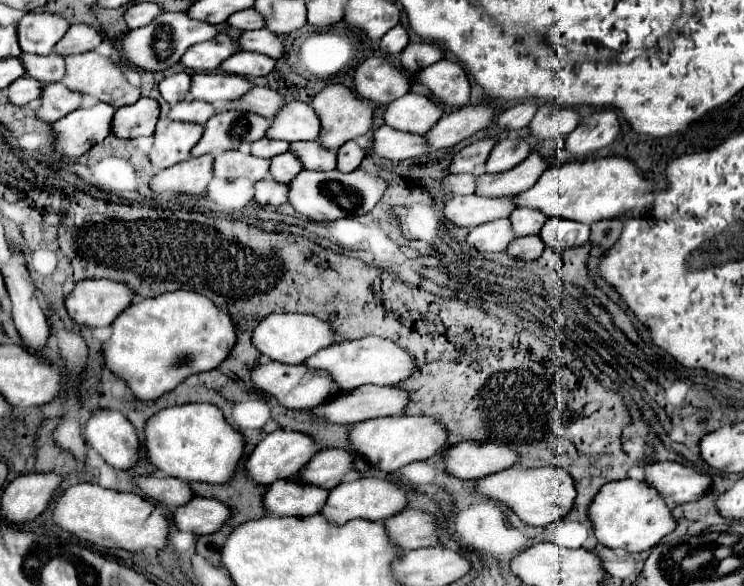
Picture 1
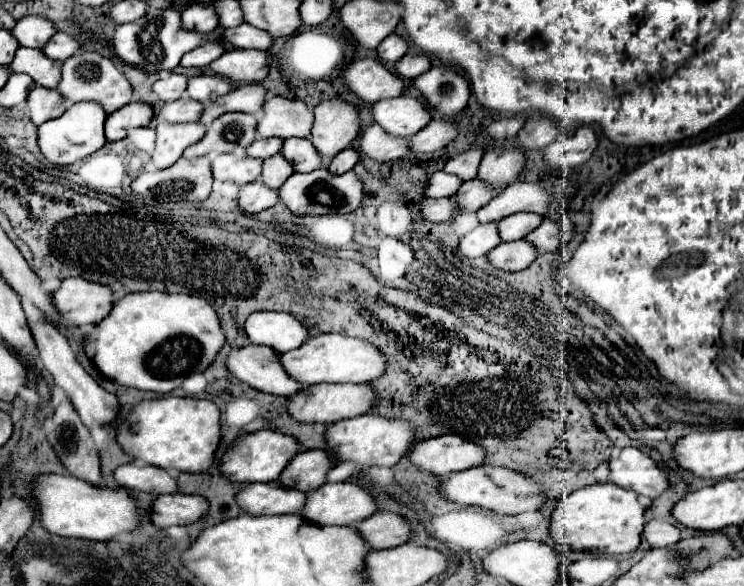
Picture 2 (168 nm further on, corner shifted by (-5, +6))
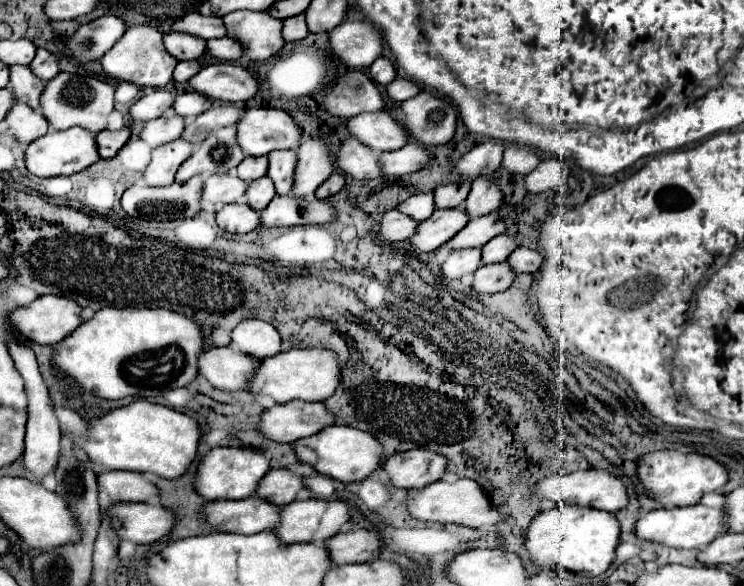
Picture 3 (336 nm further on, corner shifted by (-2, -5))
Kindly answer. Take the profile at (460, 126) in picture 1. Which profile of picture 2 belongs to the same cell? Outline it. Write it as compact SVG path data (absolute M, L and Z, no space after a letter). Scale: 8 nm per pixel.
M433 119L427 127L409 139L409 149L413 153L435 153L457 137L457 127L443 119Z

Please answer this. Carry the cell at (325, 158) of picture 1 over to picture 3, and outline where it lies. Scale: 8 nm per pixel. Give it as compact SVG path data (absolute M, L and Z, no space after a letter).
M278 150L270 152L270 166L268 166L268 176L272 178L276 192L278 194L290 194L294 188L294 172L296 172L296 150Z

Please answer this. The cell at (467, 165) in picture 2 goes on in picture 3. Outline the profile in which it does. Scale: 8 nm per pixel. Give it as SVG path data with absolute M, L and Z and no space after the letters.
M466 180L440 184L440 186L436 186L436 190L434 190L436 208L454 208L454 206L462 206L462 202L466 200L468 192L470 192L470 182L466 182Z

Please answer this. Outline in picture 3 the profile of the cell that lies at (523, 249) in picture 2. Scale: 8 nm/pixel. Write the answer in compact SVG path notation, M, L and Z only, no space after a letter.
M498 262L498 264L486 264L480 266L474 272L474 290L484 292L484 294L494 294L510 288L514 282L516 272L508 262Z

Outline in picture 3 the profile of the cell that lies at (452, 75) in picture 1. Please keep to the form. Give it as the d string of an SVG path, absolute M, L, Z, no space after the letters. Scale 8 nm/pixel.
M430 90L418 92L414 98L402 102L408 132L424 146L438 146L452 140L456 132L456 106L438 98Z

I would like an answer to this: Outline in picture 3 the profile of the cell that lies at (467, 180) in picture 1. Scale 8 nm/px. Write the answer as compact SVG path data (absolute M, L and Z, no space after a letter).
M424 192L424 194L414 194L410 196L406 202L398 204L400 212L406 212L408 216L412 216L414 220L422 222L426 218L432 216L432 212L436 210L436 202L434 202L434 192Z

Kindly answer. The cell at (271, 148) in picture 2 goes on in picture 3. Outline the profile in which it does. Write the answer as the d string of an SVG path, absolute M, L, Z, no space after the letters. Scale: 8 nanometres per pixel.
M246 156L238 164L238 176L246 182L252 182L260 176L266 176L266 168L268 168L268 156Z

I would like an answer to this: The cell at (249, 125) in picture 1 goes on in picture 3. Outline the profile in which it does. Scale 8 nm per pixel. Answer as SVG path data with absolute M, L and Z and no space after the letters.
M236 126L218 128L200 146L196 146L194 154L178 168L176 182L186 182L194 174L202 172L224 174L236 168L242 158L244 152L236 140Z

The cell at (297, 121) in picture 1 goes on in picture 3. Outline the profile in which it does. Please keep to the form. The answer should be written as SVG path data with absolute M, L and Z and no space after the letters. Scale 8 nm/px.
M248 108L238 122L238 144L248 156L264 156L272 150L298 148L302 130L294 118L278 108Z

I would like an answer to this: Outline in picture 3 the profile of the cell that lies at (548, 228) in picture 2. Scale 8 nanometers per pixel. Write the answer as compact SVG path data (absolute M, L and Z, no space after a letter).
M520 246L518 250L514 250L508 256L508 264L516 270L516 272L538 272L542 266L542 256L538 250L530 250Z

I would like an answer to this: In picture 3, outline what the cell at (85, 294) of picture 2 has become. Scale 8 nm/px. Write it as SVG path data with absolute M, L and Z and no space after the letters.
M40 296L30 306L18 308L16 312L12 312L10 324L24 338L34 340L38 344L54 346L54 344L62 342L66 336L70 336L70 332L74 332L74 328L78 328L82 324L82 306L64 296Z

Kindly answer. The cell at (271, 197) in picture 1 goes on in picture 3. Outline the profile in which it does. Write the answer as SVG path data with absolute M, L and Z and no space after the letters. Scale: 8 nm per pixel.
M234 202L234 204L226 204L216 214L216 222L224 232L244 234L244 232L254 230L260 224L260 212L250 208L250 204Z

